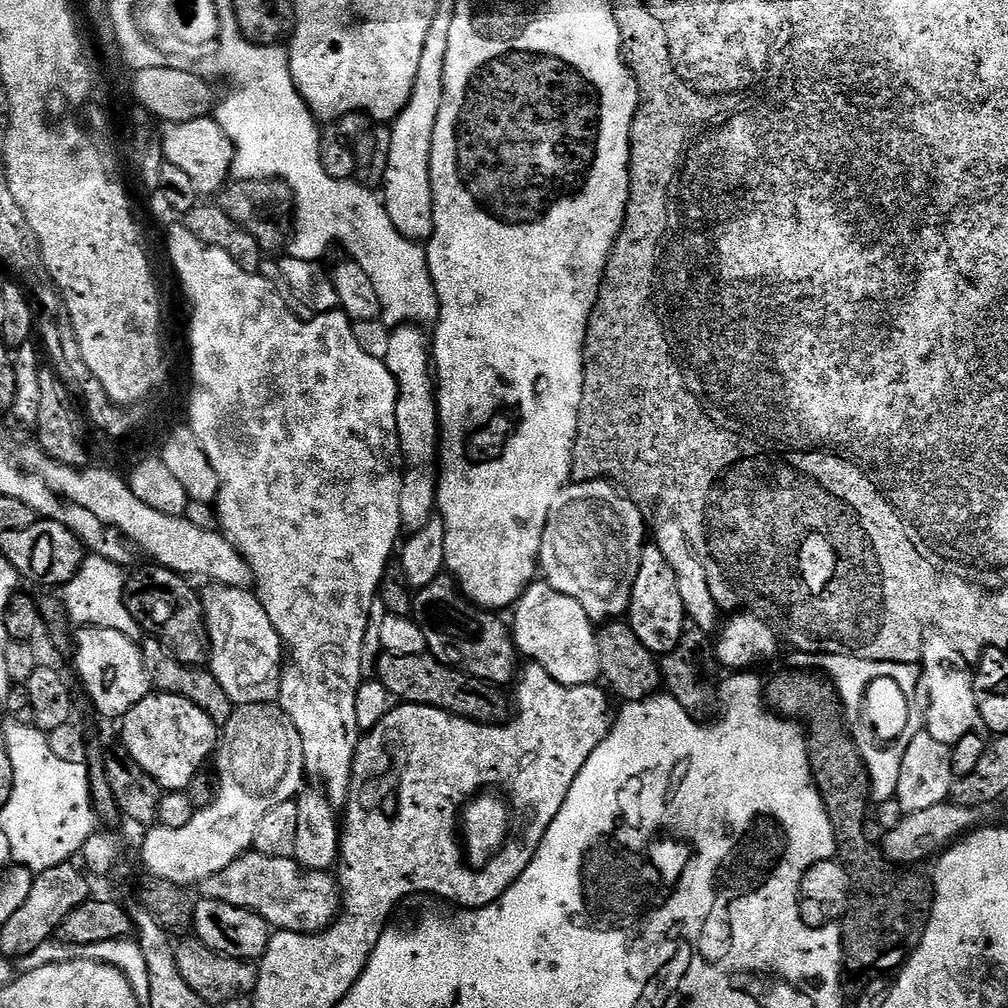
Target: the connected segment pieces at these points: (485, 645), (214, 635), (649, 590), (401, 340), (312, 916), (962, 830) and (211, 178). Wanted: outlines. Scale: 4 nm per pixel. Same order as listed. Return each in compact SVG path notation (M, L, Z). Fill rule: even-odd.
M442 574L437 580L430 582L430 586L415 593L415 607L419 612L420 608L424 608L420 616L418 612L418 623L426 634L428 652L438 658L438 662L451 668L459 668L466 675L485 680L487 684L511 685L517 679L518 665L522 660L511 627L507 623L503 624L496 617L499 615L495 611L476 607L461 593L459 587L453 584L451 575Z
M208 586L208 589L203 589L202 599L204 602L204 617L208 619L208 633L210 634L210 642L212 643L212 651L210 653L210 671L214 678L221 683L222 689L232 699L233 705L241 704L276 704L280 699L280 677L282 669L286 664L286 649L280 639L278 630L274 630L274 626L270 622L270 614L264 611L264 604L260 601L259 595L255 591L247 588L226 588L223 586Z
M655 546L645 547L638 578L632 587L632 603L626 613L627 623L632 625L634 634L653 654L667 654L680 646L680 639L686 631L686 617L682 606L682 594L678 594L678 578L666 562L662 550Z
M396 328L390 338L390 351L384 364L396 379L396 417L398 418L398 438L404 455L404 485L400 503L400 523L405 533L411 534L422 530L426 522L433 519L437 511L436 490L438 487L438 453L440 447L440 409L436 406L434 383L434 357L430 351L430 336L420 328Z
M249 850L230 862L226 870L218 870L218 874L201 880L198 892L206 900L248 908L281 932L322 932L342 912L340 882L331 871L310 872L291 856L274 858L255 850Z
M945 802L938 806L929 806L927 810L909 812L901 815L899 817L901 820L889 830L882 851L885 858L894 865L920 866L916 864L939 857L945 849L973 831L981 823L980 816L982 816L981 809L958 806L955 802Z
M203 116L190 122L164 124L160 140L165 146L167 163L178 166L189 178L194 178L197 193L219 193L229 183L232 176L232 163L236 157L236 144L226 130L214 118Z

